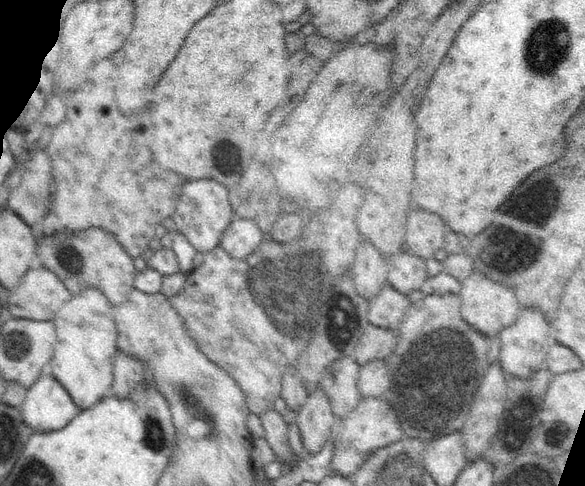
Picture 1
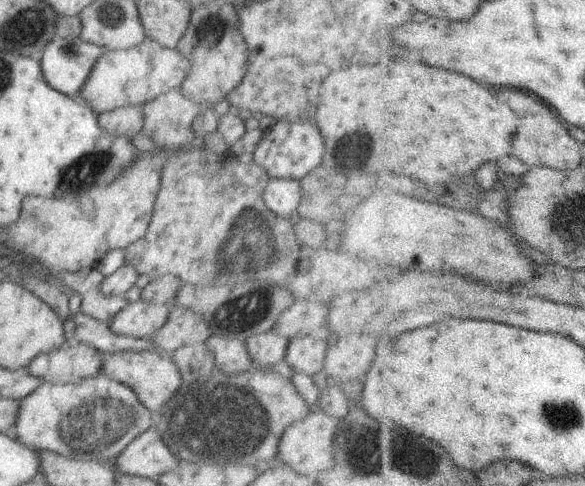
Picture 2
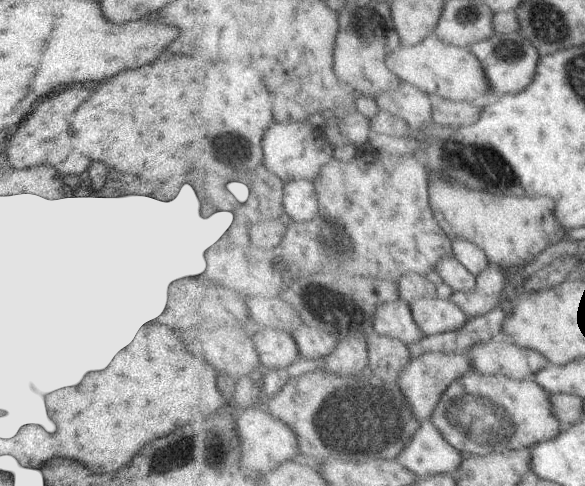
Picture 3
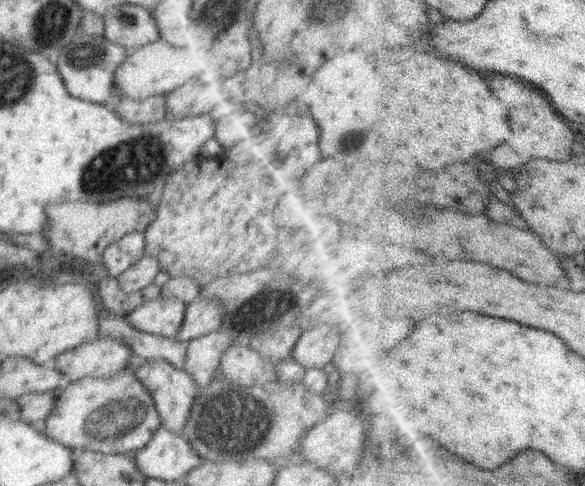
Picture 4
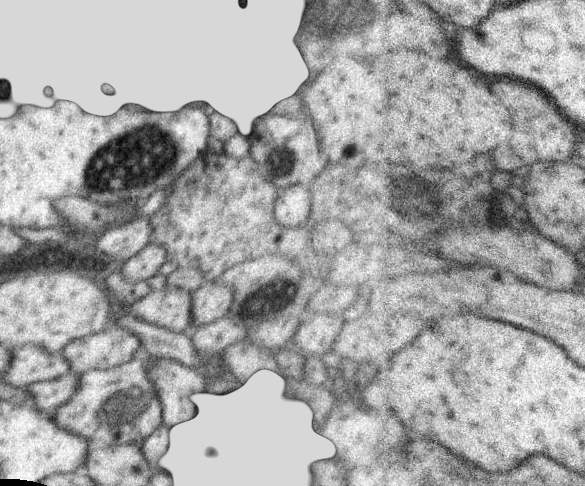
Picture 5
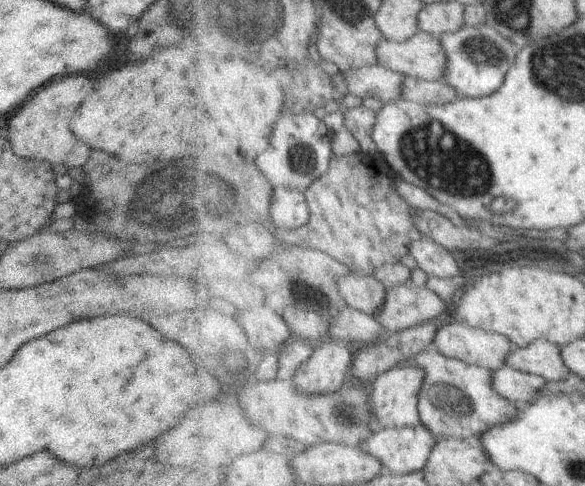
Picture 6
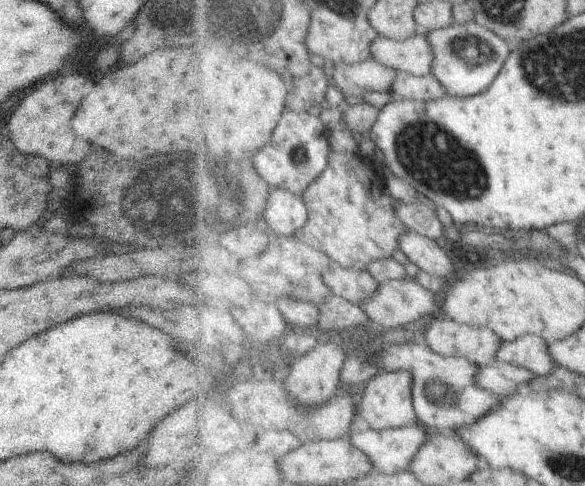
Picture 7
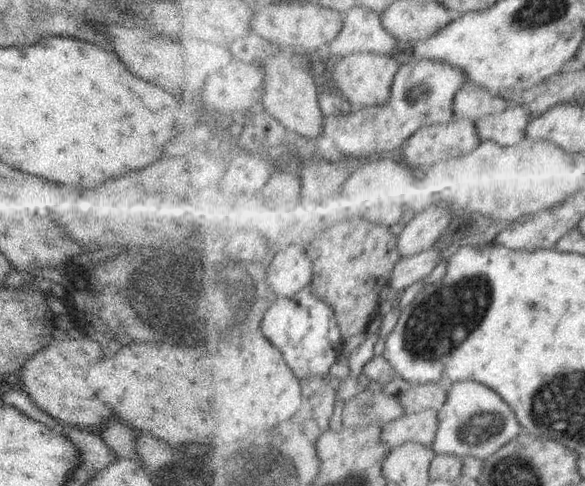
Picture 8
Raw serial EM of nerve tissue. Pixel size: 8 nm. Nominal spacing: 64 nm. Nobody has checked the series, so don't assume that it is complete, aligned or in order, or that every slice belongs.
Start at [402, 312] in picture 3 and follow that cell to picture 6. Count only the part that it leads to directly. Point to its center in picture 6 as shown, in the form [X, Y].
[364, 293]

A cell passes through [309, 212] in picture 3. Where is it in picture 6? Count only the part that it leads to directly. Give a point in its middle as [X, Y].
[287, 210]

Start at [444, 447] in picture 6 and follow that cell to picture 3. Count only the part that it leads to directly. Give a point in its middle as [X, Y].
[482, 478]

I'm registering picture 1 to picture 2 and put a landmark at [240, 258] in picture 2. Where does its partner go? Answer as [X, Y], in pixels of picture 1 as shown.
[289, 298]

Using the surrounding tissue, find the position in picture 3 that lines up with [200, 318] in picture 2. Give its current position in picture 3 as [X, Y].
[384, 318]

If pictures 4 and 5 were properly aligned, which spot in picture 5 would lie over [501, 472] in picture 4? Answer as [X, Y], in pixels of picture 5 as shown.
[504, 477]

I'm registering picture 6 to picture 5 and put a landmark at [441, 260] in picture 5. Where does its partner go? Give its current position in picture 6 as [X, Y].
[143, 260]

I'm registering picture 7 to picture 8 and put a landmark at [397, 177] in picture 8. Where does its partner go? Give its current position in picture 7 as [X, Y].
[406, 306]

